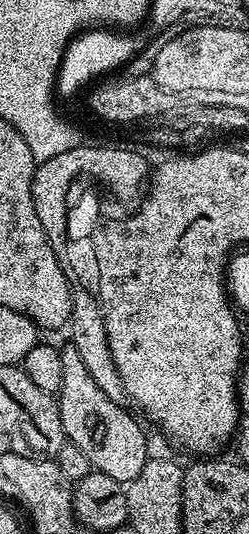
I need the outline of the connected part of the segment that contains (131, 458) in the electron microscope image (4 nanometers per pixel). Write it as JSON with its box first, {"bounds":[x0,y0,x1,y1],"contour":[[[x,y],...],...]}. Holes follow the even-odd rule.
{"bounds":[57,344,149,483],"contour":[[[70,344],[62,347],[61,392],[57,396],[61,424],[66,441],[77,444],[85,456],[89,456],[92,471],[113,476],[121,483],[132,482],[145,468],[149,451],[147,438],[139,427],[140,419],[130,414],[126,405],[109,400],[101,387],[89,376],[77,348]],[[139,421],[139,422],[138,422]]]}

